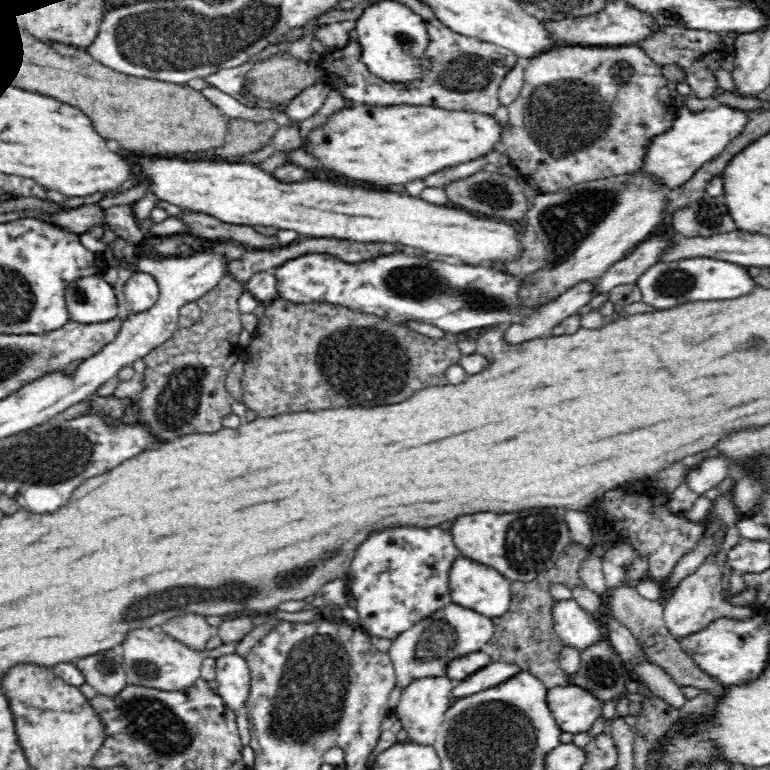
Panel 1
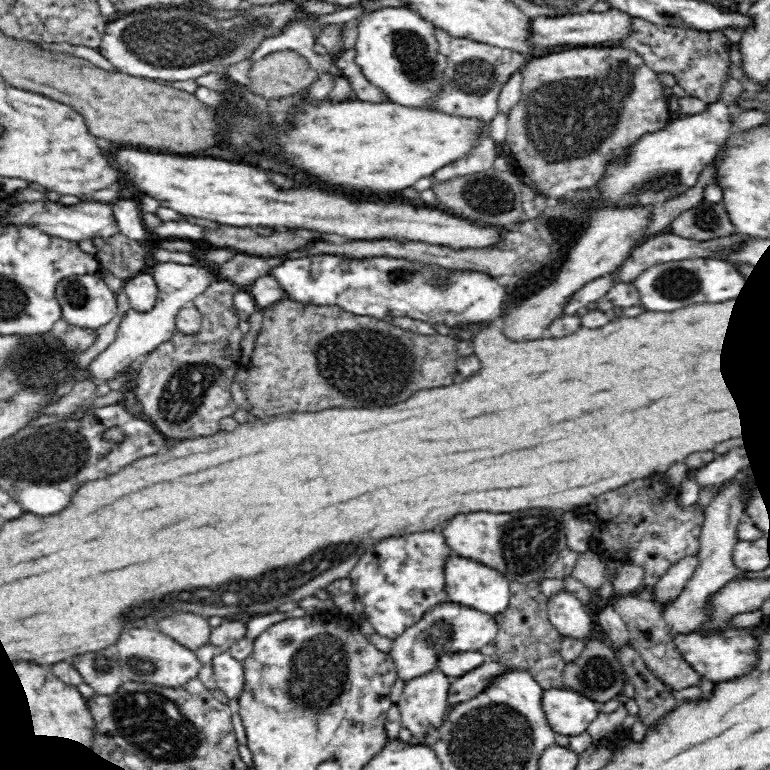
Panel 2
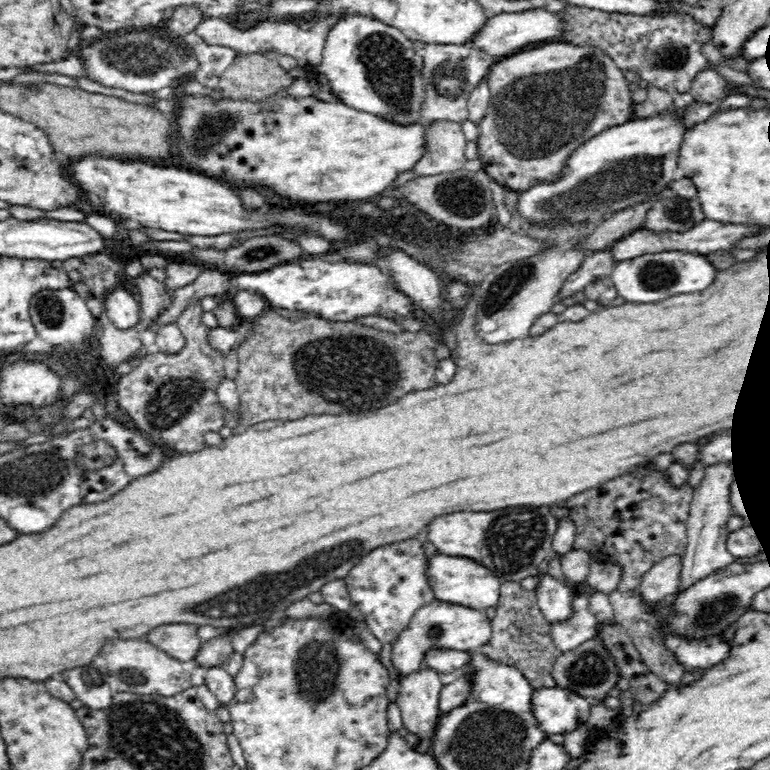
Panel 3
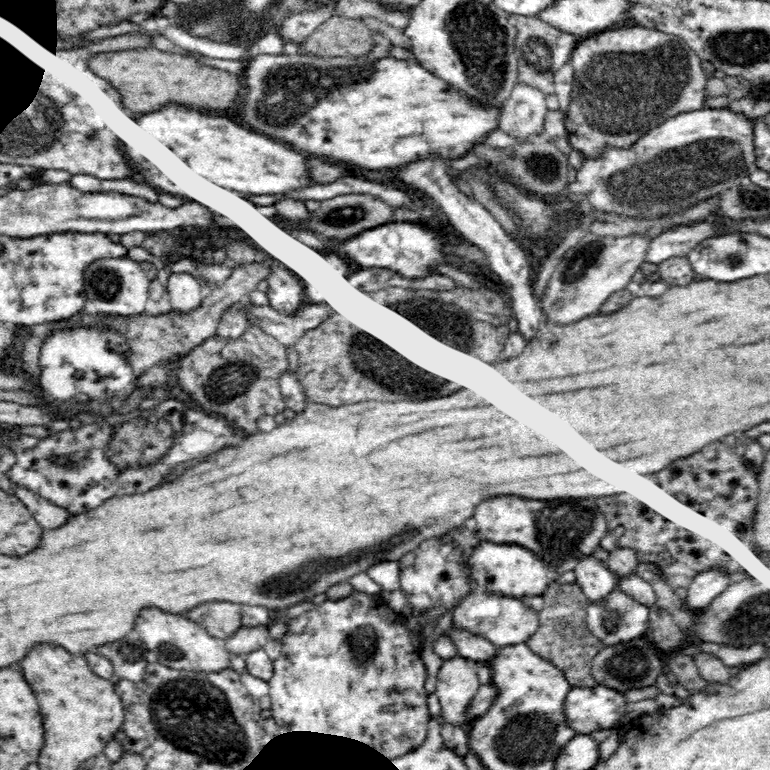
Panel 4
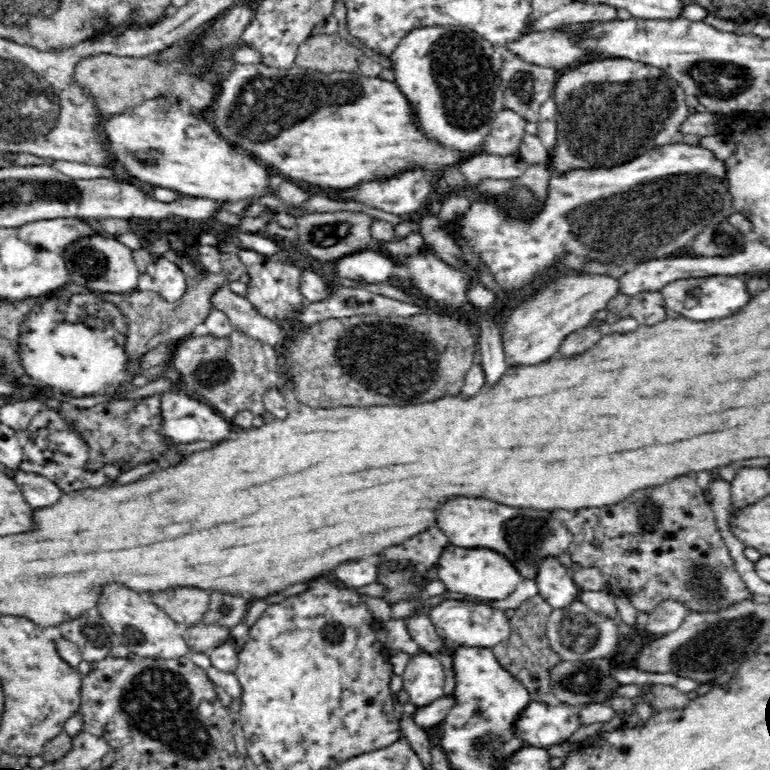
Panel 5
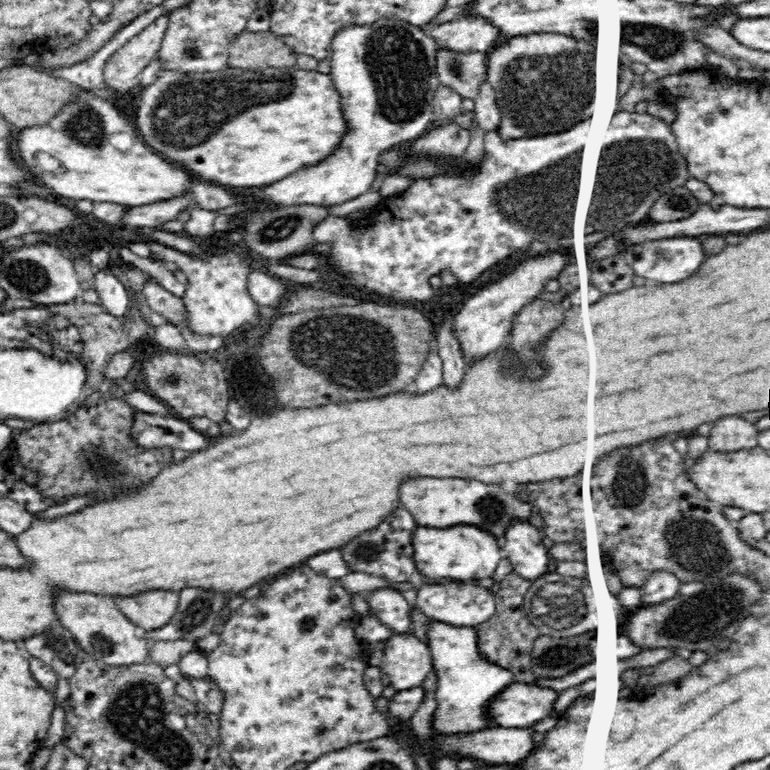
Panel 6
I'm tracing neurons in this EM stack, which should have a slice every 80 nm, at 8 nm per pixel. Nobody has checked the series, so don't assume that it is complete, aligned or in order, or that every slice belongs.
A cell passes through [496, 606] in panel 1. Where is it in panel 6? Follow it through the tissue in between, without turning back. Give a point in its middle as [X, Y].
[466, 551]

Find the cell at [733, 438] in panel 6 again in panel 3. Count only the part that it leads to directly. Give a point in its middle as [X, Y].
[708, 530]

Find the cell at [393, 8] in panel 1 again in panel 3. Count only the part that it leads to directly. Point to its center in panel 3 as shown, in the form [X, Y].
[373, 68]

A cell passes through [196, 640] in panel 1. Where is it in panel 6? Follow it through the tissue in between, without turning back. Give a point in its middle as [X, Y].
[153, 610]

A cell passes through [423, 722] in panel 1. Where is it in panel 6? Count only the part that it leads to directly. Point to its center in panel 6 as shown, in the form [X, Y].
[407, 660]

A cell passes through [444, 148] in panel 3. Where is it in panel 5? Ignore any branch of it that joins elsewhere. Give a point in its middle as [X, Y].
[509, 130]

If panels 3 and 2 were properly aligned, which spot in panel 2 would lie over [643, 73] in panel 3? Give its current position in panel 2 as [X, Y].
[674, 81]

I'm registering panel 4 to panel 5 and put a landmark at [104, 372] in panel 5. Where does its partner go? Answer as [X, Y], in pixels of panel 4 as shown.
[118, 392]

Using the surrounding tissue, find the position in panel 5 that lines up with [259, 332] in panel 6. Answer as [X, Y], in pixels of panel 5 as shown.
[312, 334]

